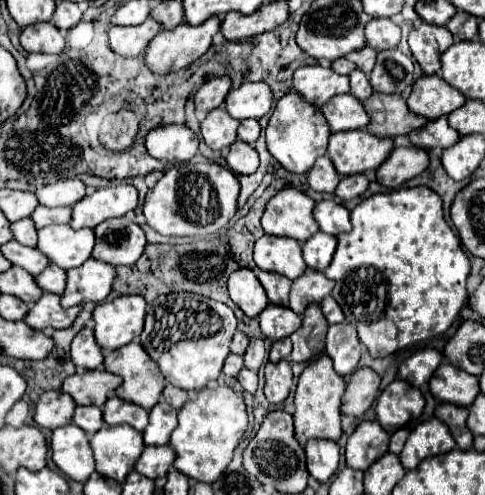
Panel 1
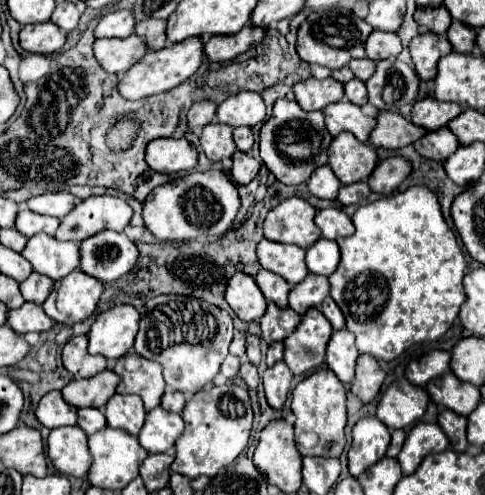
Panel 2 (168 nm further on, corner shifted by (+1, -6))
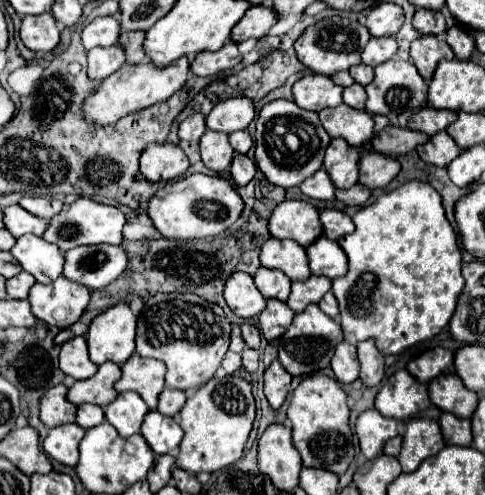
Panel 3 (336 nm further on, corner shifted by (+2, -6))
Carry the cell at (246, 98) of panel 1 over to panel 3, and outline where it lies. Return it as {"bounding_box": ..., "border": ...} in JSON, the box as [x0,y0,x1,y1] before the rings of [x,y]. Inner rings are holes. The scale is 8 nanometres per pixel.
{"bounding_box":[206,96,254,134],"border":[[[238,96],[216,104],[212,112],[206,116],[206,126],[208,130],[214,130],[214,132],[232,134],[236,130],[246,130],[252,120],[254,120],[252,100]]]}

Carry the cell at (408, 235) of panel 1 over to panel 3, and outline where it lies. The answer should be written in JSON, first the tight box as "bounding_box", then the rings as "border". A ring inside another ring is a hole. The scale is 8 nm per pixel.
{"bounding_box":[332,180,464,354],"border":[[[412,180],[382,194],[374,204],[358,210],[352,220],[356,230],[338,240],[348,256],[350,270],[346,276],[332,280],[332,292],[340,304],[340,326],[344,332],[354,334],[356,340],[374,338],[384,354],[400,354],[412,344],[436,336],[452,318],[464,288],[456,232],[446,220],[440,194],[430,184]]]}

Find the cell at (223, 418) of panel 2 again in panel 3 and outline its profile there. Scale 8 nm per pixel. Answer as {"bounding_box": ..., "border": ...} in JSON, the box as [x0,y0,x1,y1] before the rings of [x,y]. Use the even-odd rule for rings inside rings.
{"bounding_box":[176,374,256,474],"border":[[[236,374],[208,380],[186,400],[184,408],[180,410],[180,426],[184,430],[184,438],[178,446],[176,466],[190,474],[198,474],[216,472],[236,462],[242,456],[244,444],[252,430],[254,412],[256,404],[248,380]]]}

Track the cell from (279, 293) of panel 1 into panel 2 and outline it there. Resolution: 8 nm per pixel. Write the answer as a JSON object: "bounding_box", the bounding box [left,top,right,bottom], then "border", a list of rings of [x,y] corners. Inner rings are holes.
{"bounding_box":[255,268,291,308],"border":[[[261,268],[255,276],[255,282],[269,302],[275,302],[279,308],[287,308],[287,296],[289,296],[291,286],[287,284],[285,278]]]}

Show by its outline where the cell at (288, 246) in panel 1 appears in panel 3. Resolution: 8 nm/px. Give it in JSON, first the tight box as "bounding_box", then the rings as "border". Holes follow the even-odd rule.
{"bounding_box":[260,238,310,282],"border":[[[278,238],[266,240],[260,252],[260,262],[264,268],[282,270],[292,282],[306,280],[310,276],[306,250],[294,240],[278,240]]]}

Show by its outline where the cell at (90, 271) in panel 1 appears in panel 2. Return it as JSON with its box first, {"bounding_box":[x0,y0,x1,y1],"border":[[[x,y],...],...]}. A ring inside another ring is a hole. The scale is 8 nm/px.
{"bounding_box":[43,270,103,326],"border":[[[75,270],[55,282],[53,292],[43,302],[43,308],[53,320],[71,326],[95,312],[103,290],[101,280],[93,280],[93,276],[85,276],[85,272]]]}

